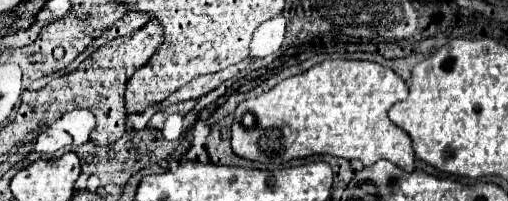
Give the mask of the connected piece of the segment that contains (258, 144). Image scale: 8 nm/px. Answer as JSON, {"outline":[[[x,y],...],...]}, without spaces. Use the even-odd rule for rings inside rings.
{"outline":[[[327,60],[303,74],[285,78],[257,98],[241,102],[235,110],[231,146],[241,158],[271,166],[295,158],[331,154],[359,160],[363,166],[373,166],[377,160],[389,160],[401,170],[413,172],[415,154],[411,138],[387,116],[389,108],[407,96],[407,84],[391,68],[361,60]],[[245,112],[255,116],[255,128],[243,126],[241,118]]]}

